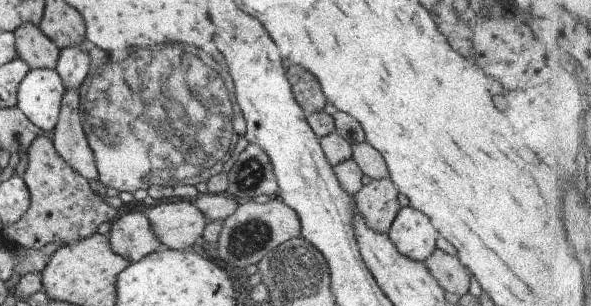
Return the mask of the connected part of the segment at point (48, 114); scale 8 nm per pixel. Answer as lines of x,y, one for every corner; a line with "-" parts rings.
30,68
17,89
17,106
46,134
51,134
60,117
65,87
60,73
50,68

